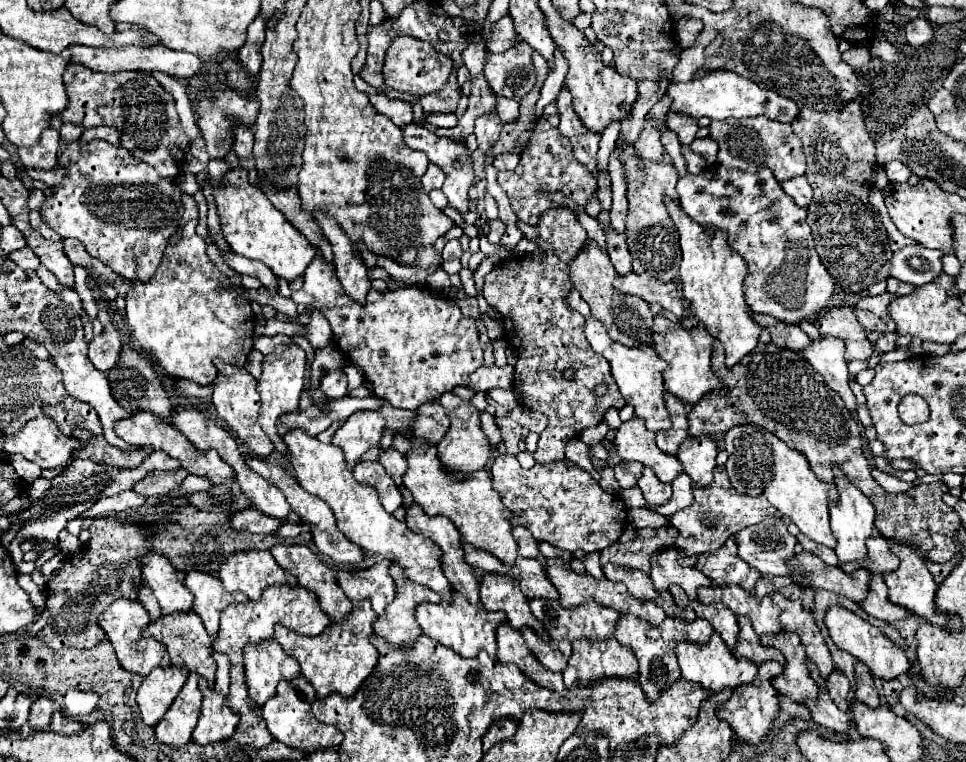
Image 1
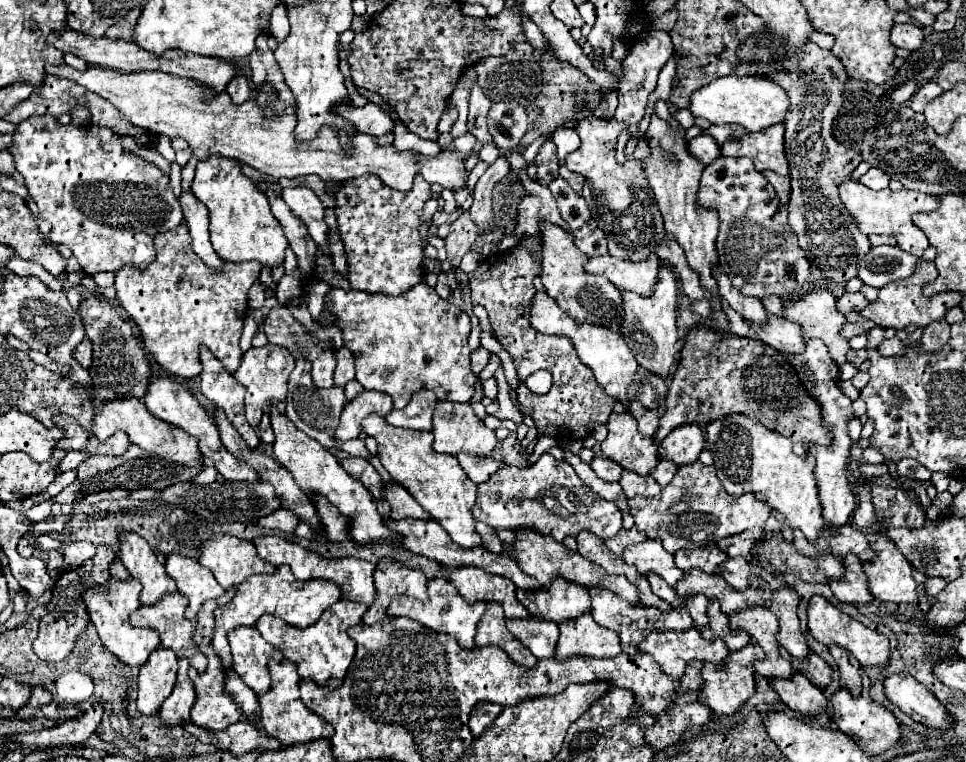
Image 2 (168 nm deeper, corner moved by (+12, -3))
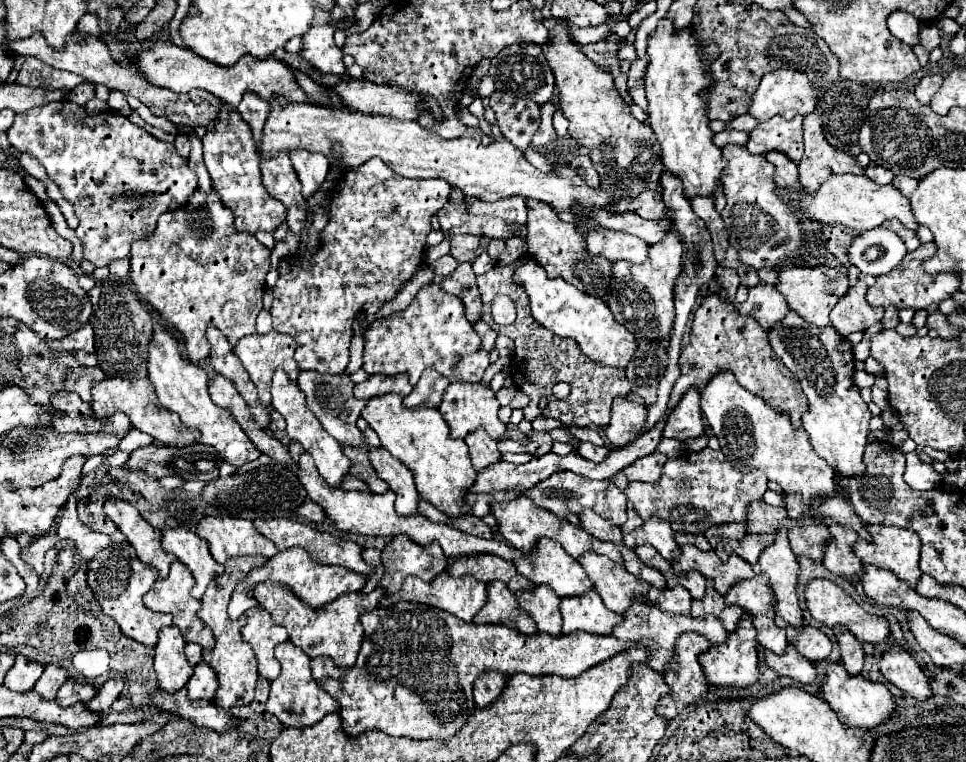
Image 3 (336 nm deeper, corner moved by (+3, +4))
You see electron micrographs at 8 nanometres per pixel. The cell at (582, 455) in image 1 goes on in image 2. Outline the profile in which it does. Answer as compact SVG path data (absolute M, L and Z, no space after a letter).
M542 437L542 439L536 443L534 453L528 457L528 463L534 463L542 453L546 453L550 447L556 447L556 445L558 445L558 441L556 441L554 437Z

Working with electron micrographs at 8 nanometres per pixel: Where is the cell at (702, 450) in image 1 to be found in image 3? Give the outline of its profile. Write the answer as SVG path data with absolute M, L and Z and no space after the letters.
M689 388L681 396L679 404L667 416L663 436L685 442L689 438L697 438L703 430L705 430L705 424L703 424L703 414L699 408L699 390Z

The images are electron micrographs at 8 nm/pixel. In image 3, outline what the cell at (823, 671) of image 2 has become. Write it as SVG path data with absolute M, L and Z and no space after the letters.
M779 616L775 618L775 622L787 630L787 638L797 648L797 652L809 658L811 662L829 656L831 640L819 628L813 628L809 624L803 624L801 628L793 628L787 622L783 622Z

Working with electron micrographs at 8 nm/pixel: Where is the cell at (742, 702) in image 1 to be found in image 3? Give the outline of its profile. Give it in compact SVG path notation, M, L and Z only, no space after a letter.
M745 610L741 620L737 622L735 632L729 634L729 638L717 646L711 646L707 652L699 654L699 662L703 666L703 672L707 676L707 682L717 686L751 686L757 682L759 670L757 670L757 640L755 630L751 622L751 614Z

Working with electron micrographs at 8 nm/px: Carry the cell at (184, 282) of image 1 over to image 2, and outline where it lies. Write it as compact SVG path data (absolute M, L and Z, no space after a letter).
M182 223L174 231L158 233L154 237L154 247L156 247L156 259L144 269L132 269L124 267L116 273L116 299L120 307L130 315L130 319L138 325L140 329L140 339L144 349L152 353L156 363L168 371L174 377L182 379L196 379L202 371L202 363L198 359L200 345L206 345L218 361L222 361L224 369L228 373L234 373L240 367L242 361L242 351L238 347L242 327L244 327L244 317L246 317L246 307L248 307L248 289L260 275L260 265L256 261L248 261L244 265L232 265L232 269L224 269L224 273L208 273L210 269L192 253L190 237L188 237L188 227Z

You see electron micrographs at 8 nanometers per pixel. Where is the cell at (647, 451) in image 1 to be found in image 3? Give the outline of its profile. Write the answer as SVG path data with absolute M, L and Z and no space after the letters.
M617 396L613 400L611 422L605 428L605 436L615 448L627 446L633 438L637 438L637 432L641 430L643 424L645 424L645 406L629 402L623 396Z

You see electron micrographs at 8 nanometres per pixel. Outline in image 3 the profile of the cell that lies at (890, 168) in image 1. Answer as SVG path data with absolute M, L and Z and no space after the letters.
M869 166L869 168L865 170L865 174L867 174L873 182L877 182L877 184L891 184L891 180L893 180L893 172L887 170L887 168L883 168L883 166Z

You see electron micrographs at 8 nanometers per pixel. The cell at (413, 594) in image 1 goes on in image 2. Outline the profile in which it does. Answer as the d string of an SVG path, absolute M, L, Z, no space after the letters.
M388 557L380 559L376 565L374 585L376 585L376 601L362 617L362 623L366 623L366 625L392 623L386 609L394 597L408 595L408 597L416 597L416 599L426 599L424 573L418 569L408 569L402 563L396 563Z

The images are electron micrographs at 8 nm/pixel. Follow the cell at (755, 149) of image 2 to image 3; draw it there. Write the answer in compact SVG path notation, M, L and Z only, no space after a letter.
M773 116L771 120L759 124L747 142L747 150L753 154L767 154L769 150L779 150L789 158L803 156L803 116L793 120Z

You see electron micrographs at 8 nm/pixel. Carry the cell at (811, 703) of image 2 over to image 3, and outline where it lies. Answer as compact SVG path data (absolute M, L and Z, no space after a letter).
M787 644L787 650L785 650L783 656L773 654L771 650L763 650L761 646L759 646L759 652L765 654L765 664L773 672L791 676L793 680L797 680L801 684L811 684L815 680L815 668L813 668L813 664L805 656L801 656L791 644Z

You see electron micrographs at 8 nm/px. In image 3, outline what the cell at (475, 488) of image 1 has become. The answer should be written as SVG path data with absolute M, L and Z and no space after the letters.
M383 394L371 398L361 410L361 416L379 434L381 446L413 472L421 498L433 502L433 506L445 510L449 516L467 514L469 506L461 502L461 496L473 486L477 470L471 464L465 440L449 438L449 426L437 408L405 408L403 396Z

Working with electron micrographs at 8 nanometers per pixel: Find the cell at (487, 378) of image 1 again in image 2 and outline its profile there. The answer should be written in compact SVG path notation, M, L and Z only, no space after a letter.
M478 347L476 351L472 351L472 373L480 375L480 371L488 365L488 355L490 351L486 351L484 347Z

